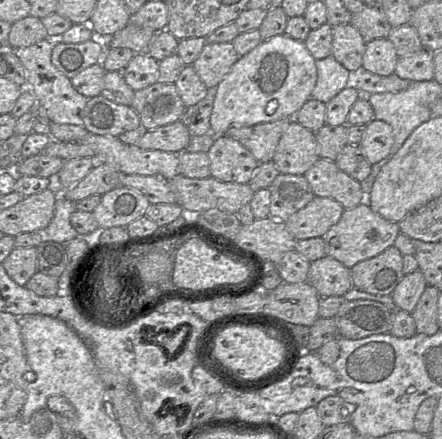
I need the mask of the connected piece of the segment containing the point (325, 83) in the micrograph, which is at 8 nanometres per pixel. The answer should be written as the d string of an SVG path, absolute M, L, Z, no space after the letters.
M331 55L316 60L316 69L317 81L311 99L327 103L350 84L350 71Z

